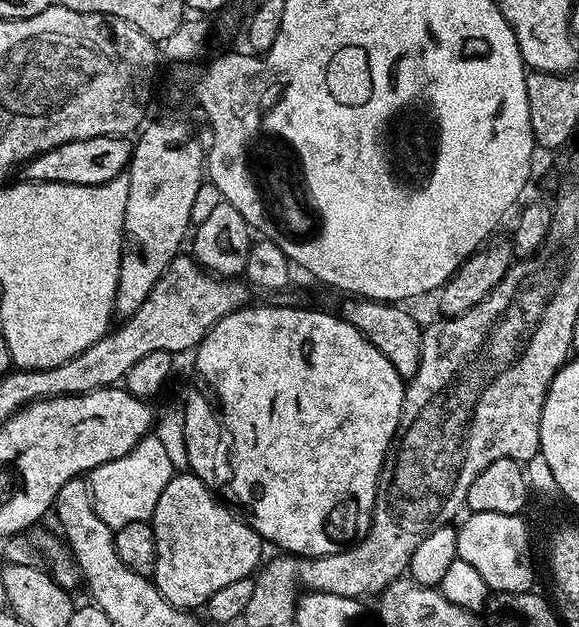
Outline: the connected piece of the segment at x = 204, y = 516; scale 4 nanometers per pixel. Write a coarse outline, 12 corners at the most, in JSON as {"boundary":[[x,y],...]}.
{"boundary":[[195,474],[152,525],[152,581],[173,606],[251,577],[264,540]]}

